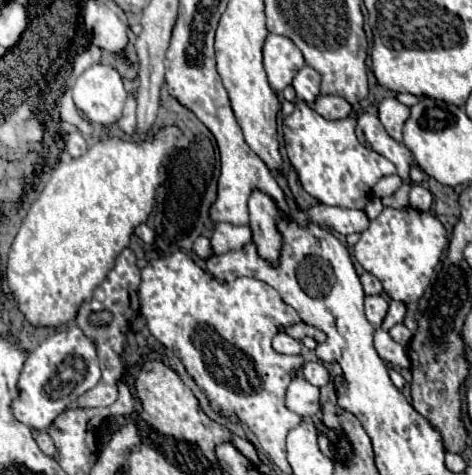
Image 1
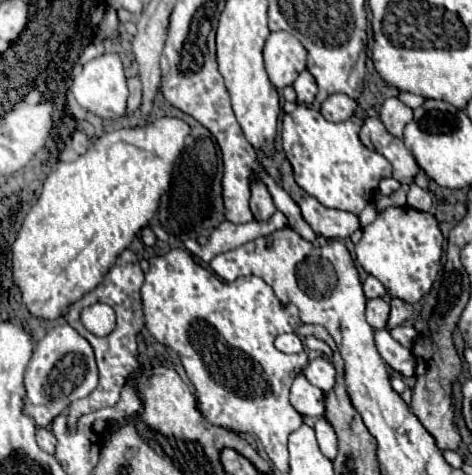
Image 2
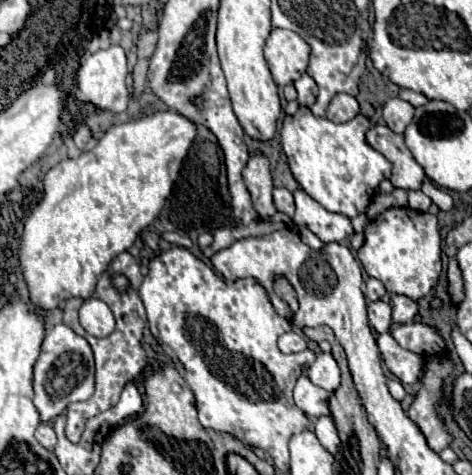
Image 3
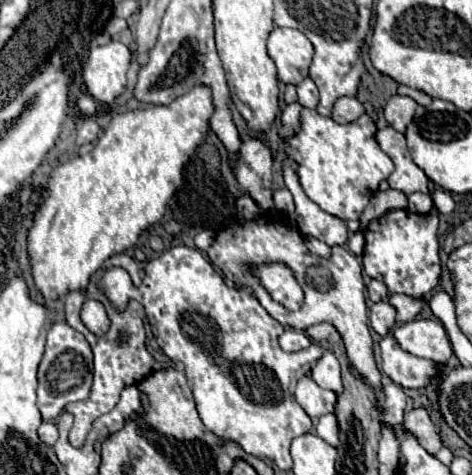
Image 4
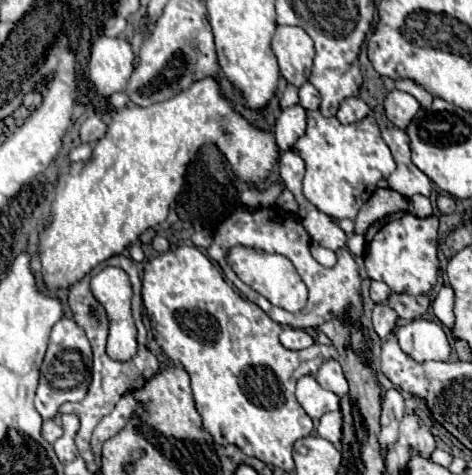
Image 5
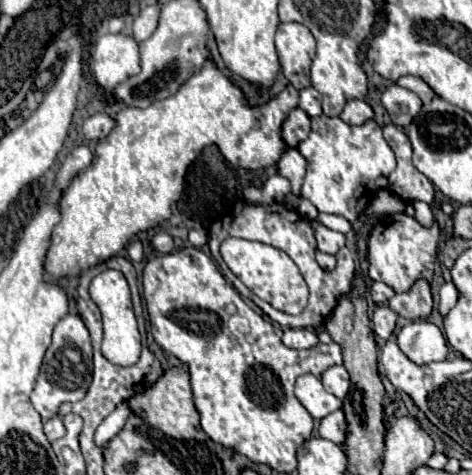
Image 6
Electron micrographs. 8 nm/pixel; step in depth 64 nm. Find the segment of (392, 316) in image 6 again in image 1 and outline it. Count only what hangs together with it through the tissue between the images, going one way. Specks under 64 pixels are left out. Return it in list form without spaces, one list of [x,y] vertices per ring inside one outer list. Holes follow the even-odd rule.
[[[366,296],[364,298],[364,308],[366,308],[366,318],[374,328],[380,328],[386,312],[388,312],[388,302],[382,296]]]

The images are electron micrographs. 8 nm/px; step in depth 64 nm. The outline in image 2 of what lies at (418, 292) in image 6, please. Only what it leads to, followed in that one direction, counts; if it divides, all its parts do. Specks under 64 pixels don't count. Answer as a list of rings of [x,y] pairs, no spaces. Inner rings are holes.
[[[394,298],[390,302],[390,316],[388,316],[388,322],[386,322],[386,328],[394,328],[394,326],[400,326],[404,324],[410,316],[412,316],[412,304],[400,300],[400,298]]]

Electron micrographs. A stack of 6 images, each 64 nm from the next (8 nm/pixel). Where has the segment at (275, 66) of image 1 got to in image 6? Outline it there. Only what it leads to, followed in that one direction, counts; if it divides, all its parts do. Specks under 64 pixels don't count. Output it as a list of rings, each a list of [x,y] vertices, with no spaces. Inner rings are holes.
[[[280,24],[276,52],[282,72],[294,88],[310,86],[310,64],[316,54],[316,40],[302,24]]]

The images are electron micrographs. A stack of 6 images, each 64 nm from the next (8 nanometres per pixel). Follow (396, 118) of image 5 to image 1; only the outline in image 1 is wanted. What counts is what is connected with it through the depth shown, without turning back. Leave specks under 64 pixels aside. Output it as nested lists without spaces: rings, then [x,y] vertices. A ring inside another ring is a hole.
[[[388,96],[380,102],[378,116],[380,116],[380,122],[384,124],[388,136],[402,142],[402,128],[404,128],[404,122],[408,120],[408,116],[410,116],[410,108],[400,104],[394,96]]]

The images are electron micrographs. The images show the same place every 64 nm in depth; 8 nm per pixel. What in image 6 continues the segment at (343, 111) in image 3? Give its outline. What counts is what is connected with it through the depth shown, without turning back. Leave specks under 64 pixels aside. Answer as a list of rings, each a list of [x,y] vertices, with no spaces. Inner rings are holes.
[[[348,100],[344,110],[342,110],[342,114],[340,114],[340,118],[346,124],[364,124],[372,116],[374,116],[374,112],[364,100]]]

